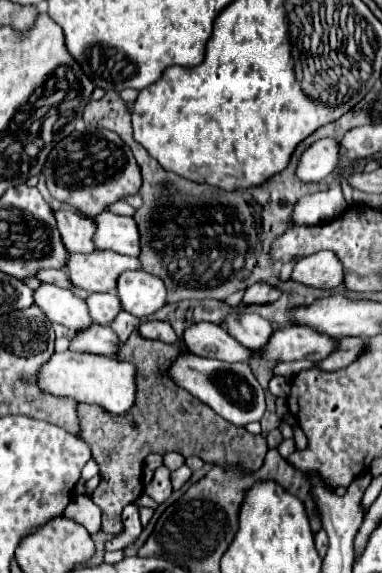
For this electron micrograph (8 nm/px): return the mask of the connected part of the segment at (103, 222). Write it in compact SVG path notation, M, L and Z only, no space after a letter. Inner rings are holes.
M103 212L95 216L95 234L93 244L101 250L113 250L125 256L139 254L139 234L137 224L129 216L117 216L111 212Z

